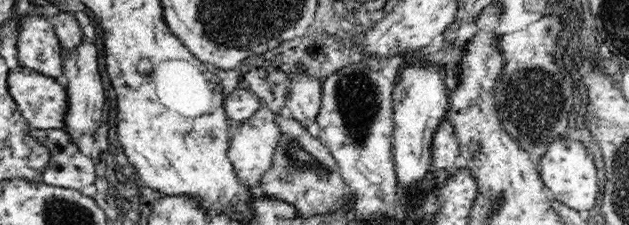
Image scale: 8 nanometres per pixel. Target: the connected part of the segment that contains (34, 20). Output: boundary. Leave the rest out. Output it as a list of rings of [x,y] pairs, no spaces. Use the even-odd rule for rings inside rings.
[[[43,16],[24,17],[16,48],[21,66],[59,78],[64,74],[64,56],[60,38],[51,21]]]

